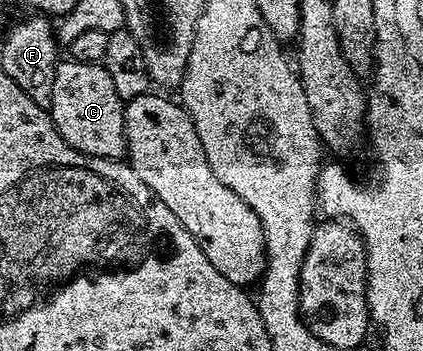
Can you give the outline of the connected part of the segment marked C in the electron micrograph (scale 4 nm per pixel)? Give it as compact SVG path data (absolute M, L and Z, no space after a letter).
M62 60L57 67L48 112L59 135L63 135L65 142L80 153L89 157L114 159L126 156L123 98L115 91L115 83L111 83L111 75L107 75L104 64L92 65L86 61Z

